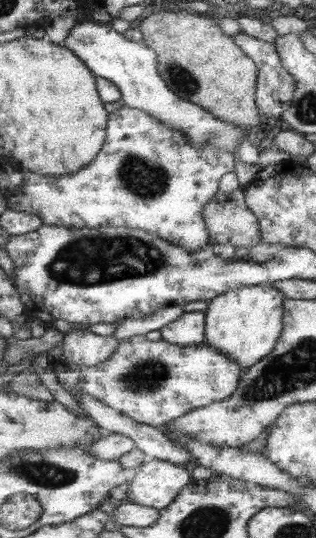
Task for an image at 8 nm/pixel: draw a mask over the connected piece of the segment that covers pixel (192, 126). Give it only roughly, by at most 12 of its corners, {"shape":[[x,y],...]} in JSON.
{"shape":[[78,21],[64,46],[123,104],[236,153],[253,134],[172,91],[158,53],[110,24]]}

